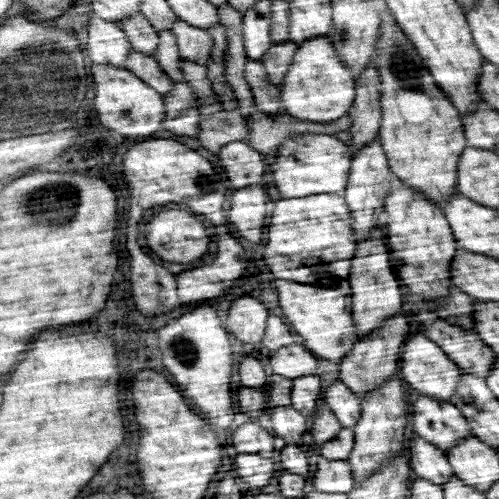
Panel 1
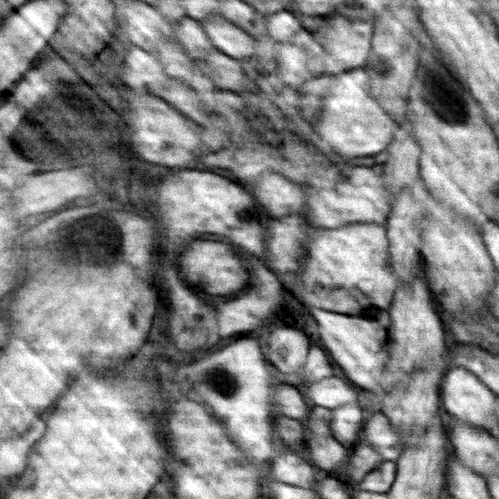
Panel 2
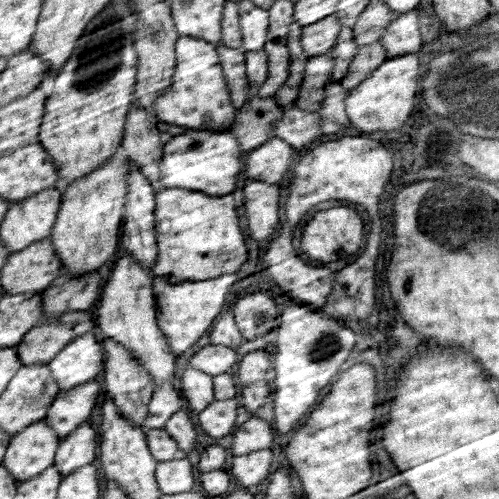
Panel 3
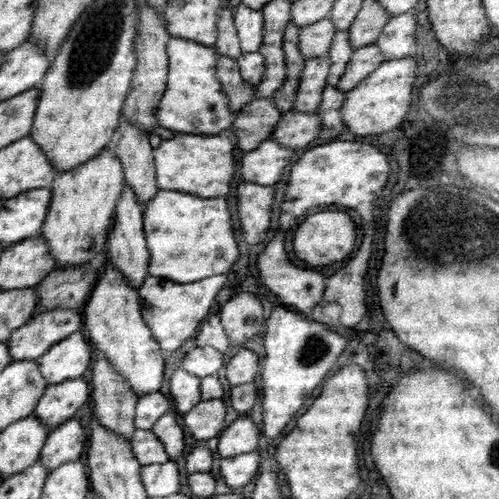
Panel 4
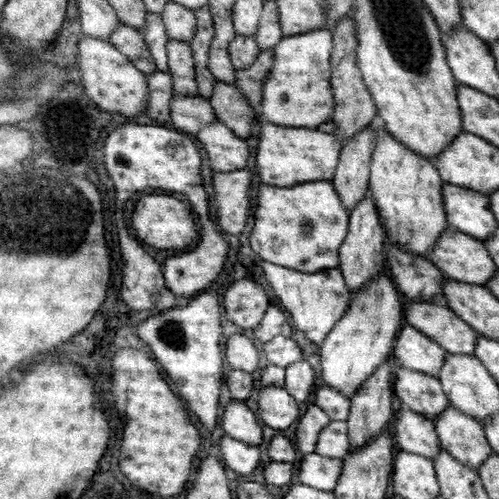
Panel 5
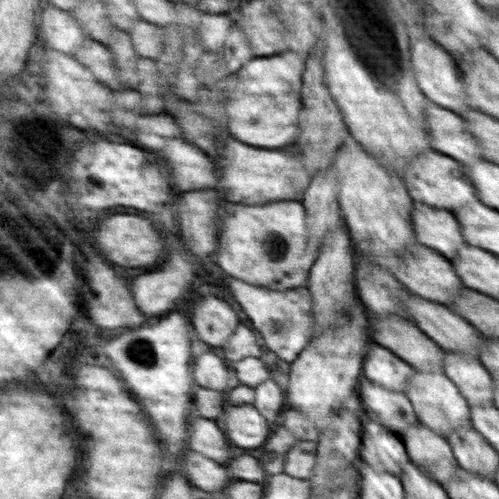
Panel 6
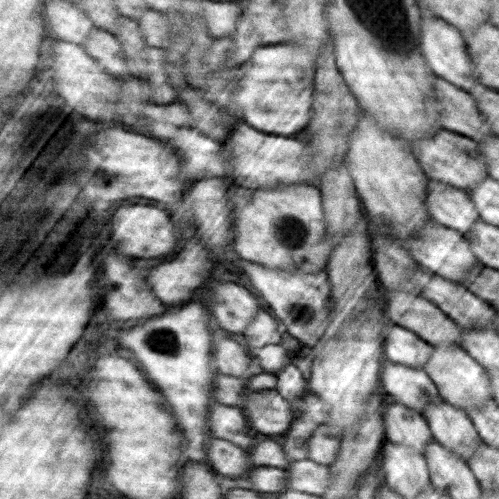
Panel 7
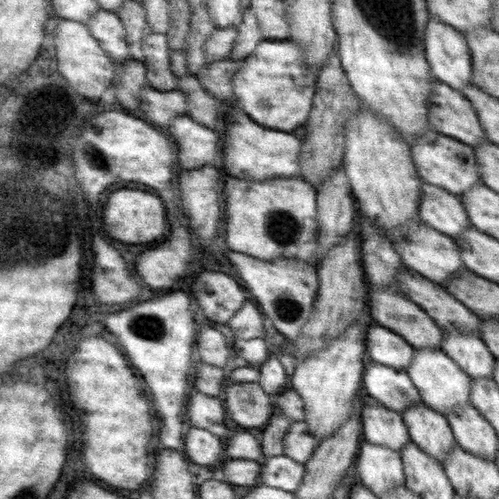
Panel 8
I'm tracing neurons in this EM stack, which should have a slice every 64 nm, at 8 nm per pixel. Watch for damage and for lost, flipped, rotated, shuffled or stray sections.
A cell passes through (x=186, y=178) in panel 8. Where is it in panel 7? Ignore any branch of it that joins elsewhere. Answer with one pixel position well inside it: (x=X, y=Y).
(x=208, y=198)

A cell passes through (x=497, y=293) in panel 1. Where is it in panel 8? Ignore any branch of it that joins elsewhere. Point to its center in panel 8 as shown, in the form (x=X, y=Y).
(x=422, y=249)

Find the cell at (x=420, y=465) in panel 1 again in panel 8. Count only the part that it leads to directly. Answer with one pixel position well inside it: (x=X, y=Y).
(x=383, y=426)

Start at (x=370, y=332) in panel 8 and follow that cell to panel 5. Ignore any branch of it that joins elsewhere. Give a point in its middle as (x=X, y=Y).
(x=414, y=350)

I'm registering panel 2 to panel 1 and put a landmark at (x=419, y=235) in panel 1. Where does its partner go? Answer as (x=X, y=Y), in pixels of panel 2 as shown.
(x=461, y=267)

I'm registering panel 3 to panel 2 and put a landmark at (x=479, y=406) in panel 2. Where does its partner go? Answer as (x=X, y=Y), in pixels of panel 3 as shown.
(x=62, y=374)

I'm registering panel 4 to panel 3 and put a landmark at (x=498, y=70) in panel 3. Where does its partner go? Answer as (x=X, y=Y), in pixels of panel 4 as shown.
(x=487, y=78)

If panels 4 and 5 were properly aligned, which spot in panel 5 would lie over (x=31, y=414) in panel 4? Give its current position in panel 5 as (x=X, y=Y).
(x=455, y=411)

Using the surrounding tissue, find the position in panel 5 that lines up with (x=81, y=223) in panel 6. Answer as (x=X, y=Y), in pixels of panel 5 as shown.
(x=109, y=204)

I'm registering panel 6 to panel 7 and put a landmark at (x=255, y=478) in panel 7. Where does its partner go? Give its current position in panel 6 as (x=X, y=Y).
(x=228, y=490)

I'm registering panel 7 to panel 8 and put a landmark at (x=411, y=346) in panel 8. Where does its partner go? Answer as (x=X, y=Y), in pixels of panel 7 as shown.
(x=425, y=341)

